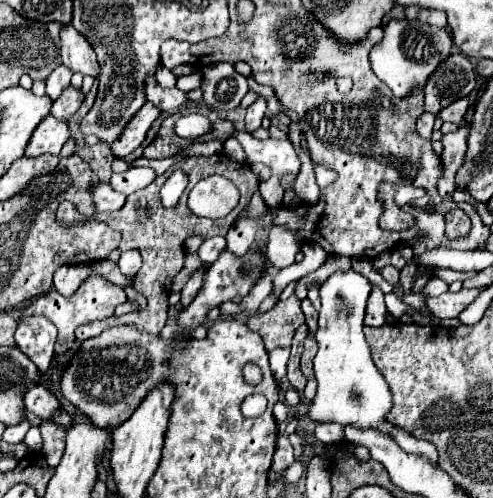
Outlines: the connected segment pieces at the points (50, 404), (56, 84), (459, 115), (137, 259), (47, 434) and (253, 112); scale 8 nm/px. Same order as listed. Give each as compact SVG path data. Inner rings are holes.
M38 383L24 393L24 407L28 411L34 411L42 421L52 421L52 415L60 407L60 401L52 391L48 391L46 385Z
M64 65L56 67L46 79L46 95L52 99L58 99L60 91L64 91L70 85L70 79L72 79L72 71L68 71L68 67Z
M464 97L464 99L448 105L448 107L440 113L440 117L442 117L444 121L450 121L450 123L460 125L460 123L464 121L464 115L466 115L466 111L468 111L468 105L470 105L470 101L468 101L468 97Z
M126 251L126 253L122 253L122 257L120 257L120 261L118 261L118 267L120 267L120 271L122 271L124 275L134 277L134 275L138 273L138 269L142 267L142 257L140 257L140 253L138 253L138 251Z
M40 423L40 431L42 431L42 439L44 439L42 453L52 467L58 467L58 463L62 459L62 453L64 453L66 431L60 429L54 423Z
M260 97L260 99L258 99L254 105L250 105L248 111L246 111L246 119L244 119L246 131L248 131L248 133L256 131L256 129L260 127L260 123L262 123L264 115L266 115L266 101Z

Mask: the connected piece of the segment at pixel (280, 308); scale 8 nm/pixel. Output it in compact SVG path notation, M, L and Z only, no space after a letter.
M290 295L286 301L280 301L262 317L250 317L246 325L262 337L266 351L272 351L276 347L290 347L294 331L302 323L304 315L300 309L300 299Z

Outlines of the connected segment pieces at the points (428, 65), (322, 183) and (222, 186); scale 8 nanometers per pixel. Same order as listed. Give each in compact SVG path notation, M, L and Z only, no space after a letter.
M390 19L384 27L384 37L370 51L370 67L374 75L384 81L394 97L408 97L414 89L426 87L428 77L436 67L452 55L452 37L446 29L428 27L428 23L420 23L418 19Z
M313 163L314 167L314 174L316 177L316 182L320 189L323 189L324 187L327 187L331 183L333 183L337 177L337 174L335 171L332 171L331 169L326 169L322 165L318 165Z
M210 175L192 187L188 195L188 207L198 217L220 219L238 205L238 199L240 193L232 181L220 175Z

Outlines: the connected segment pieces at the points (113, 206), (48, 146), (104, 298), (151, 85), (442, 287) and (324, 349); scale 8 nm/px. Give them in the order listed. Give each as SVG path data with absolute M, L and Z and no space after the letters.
M98 183L92 189L96 211L118 211L126 203L126 195L114 191L108 183Z
M52 115L48 119L40 121L40 127L32 133L32 139L28 141L28 147L24 151L24 157L38 157L44 153L58 155L62 145L70 139L68 121L58 121Z
M90 275L88 279L84 279L84 283L76 289L76 293L72 297L62 297L58 291L50 291L46 295L40 295L38 299L34 299L24 311L22 315L44 315L46 319L50 319L56 329L58 329L58 341L56 341L56 353L62 355L66 353L76 337L74 337L74 331L76 327L84 325L84 323L90 323L90 321L96 321L96 319L106 319L106 317L112 317L114 315L114 309L116 305L124 303L126 301L126 293L122 287L116 287L114 283L110 283L108 279L104 279L102 275Z
M148 75L148 79L144 79L144 91L146 91L146 99L150 103L154 103L154 107L158 107L162 113L174 113L178 111L188 99L186 93L180 89L162 89L156 81L154 75Z
M436 277L432 283L426 283L426 287L422 289L422 295L424 297L440 297L446 291L448 291L448 283L444 283L442 279Z
M336 271L320 287L322 307L318 317L318 331L314 333L318 341L318 353L314 357L318 391L312 403L308 405L308 417L314 423L338 423L342 427L352 425L360 429L380 431L384 435L390 435L404 451L424 455L432 463L438 463L438 453L434 445L416 439L408 431L388 421L388 413L392 409L392 393L386 379L382 379L382 373L376 369L370 357L370 347L362 333L366 301L370 291L372 283L356 271Z

